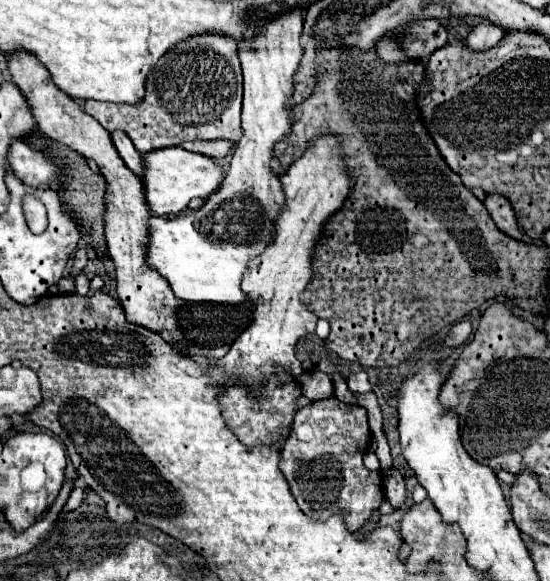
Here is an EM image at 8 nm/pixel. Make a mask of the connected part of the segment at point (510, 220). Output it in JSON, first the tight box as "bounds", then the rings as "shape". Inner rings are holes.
{"bounds":[486,194,522,240],"shape":[[[490,194],[486,198],[486,210],[492,216],[492,220],[496,222],[498,230],[502,230],[510,238],[516,238],[516,240],[522,238],[522,232],[518,228],[516,216],[514,216],[514,210],[512,210],[512,206],[510,206],[510,202],[506,198]]]}

